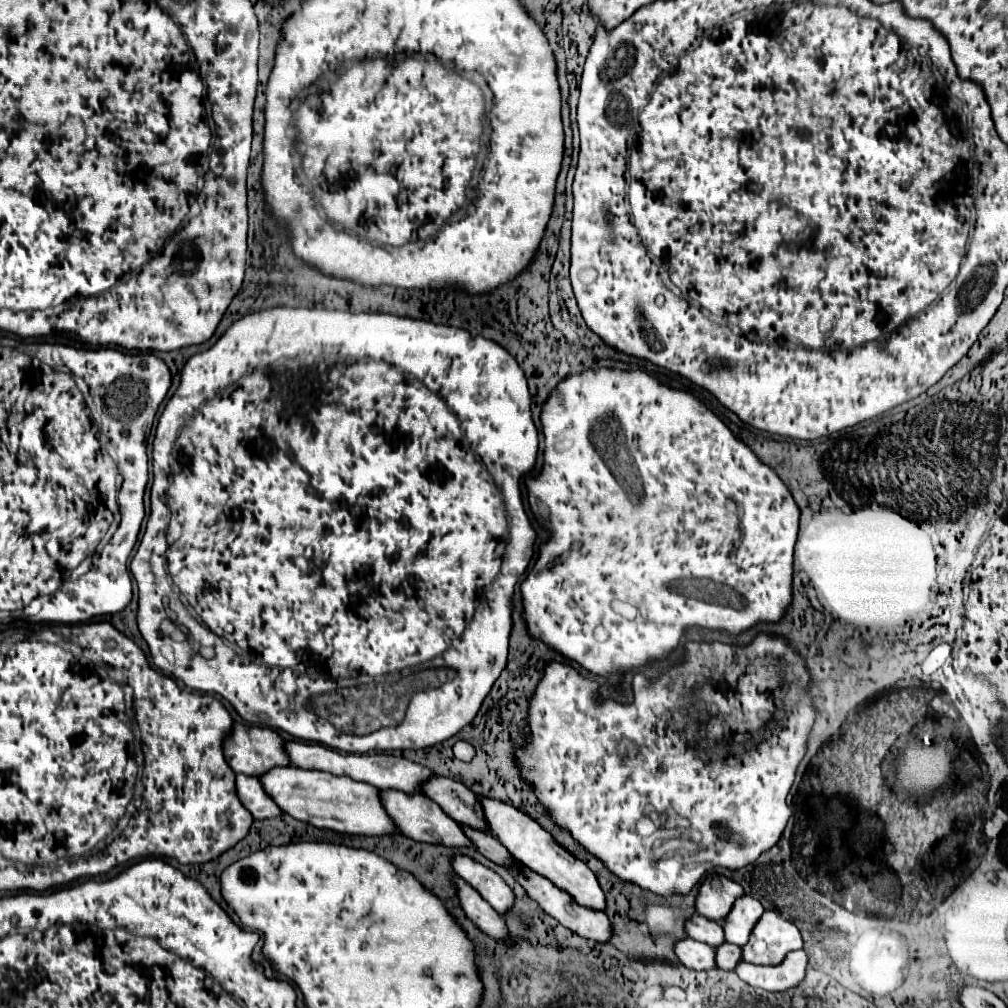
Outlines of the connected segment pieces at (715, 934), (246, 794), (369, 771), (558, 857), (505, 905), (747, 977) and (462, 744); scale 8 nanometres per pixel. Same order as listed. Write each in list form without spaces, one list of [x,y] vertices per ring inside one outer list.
[[[693,915],[693,919],[689,919],[689,925],[685,925],[685,933],[711,947],[717,947],[725,941],[721,925],[717,921],[705,919],[703,915]]]
[[[237,775],[235,781],[237,797],[243,803],[243,807],[253,815],[253,819],[269,819],[281,815],[281,809],[275,805],[275,801],[263,791],[257,777],[249,775]]]
[[[285,741],[285,753],[289,755],[289,761],[295,767],[319,769],[319,771],[327,771],[327,773],[333,773],[333,775],[347,775],[355,781],[363,781],[363,783],[369,783],[369,785],[379,787],[379,789],[399,789],[399,791],[405,791],[405,793],[415,793],[419,789],[419,783],[423,783],[425,779],[429,779],[433,775],[423,765],[417,765],[417,763],[407,761],[403,757],[393,757],[393,755],[387,755],[387,753],[355,755],[355,753],[335,751],[335,749],[329,749],[325,745],[299,743],[299,741]]]
[[[479,795],[479,799],[481,799],[483,813],[485,813],[485,821],[489,821],[489,831],[501,841],[503,847],[507,847],[507,851],[517,861],[525,863],[535,873],[551,879],[559,889],[567,891],[577,903],[581,903],[585,907],[593,907],[593,909],[605,909],[605,895],[603,895],[593,871],[581,859],[577,859],[567,849],[563,849],[551,837],[549,831],[545,831],[527,813],[523,813],[521,809],[517,809],[509,803],[501,803],[501,801],[495,801],[489,797],[481,797],[481,795]]]
[[[453,855],[451,859],[453,871],[465,879],[471,887],[479,891],[479,895],[497,911],[503,913],[513,905],[513,891],[511,887],[489,867],[481,865],[479,861],[467,855]]]
[[[791,951],[777,967],[765,967],[741,961],[737,963],[735,973],[741,981],[749,983],[751,987],[759,987],[765,991],[785,991],[803,981],[805,969],[807,969],[805,951]]]
[[[457,741],[457,743],[453,745],[453,753],[455,753],[455,757],[461,759],[461,761],[471,761],[471,757],[475,755],[475,749],[473,749],[467,741]]]

